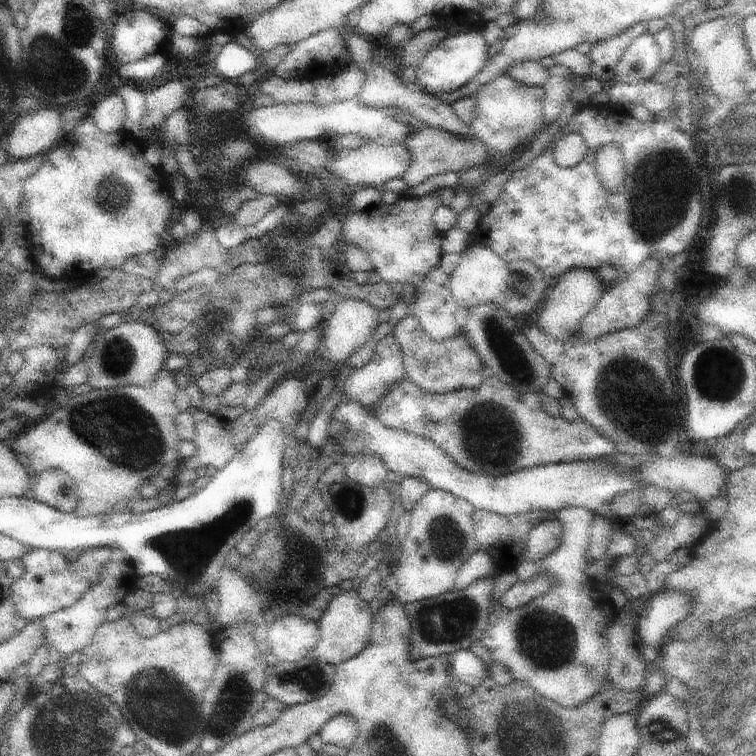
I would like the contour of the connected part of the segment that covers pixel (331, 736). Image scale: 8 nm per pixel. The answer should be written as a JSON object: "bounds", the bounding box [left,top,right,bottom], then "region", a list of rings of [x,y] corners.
{"bounds":[317,714,359,752],"region":[[[333,714],[333,718],[329,722],[325,722],[325,726],[321,728],[317,744],[343,746],[349,752],[357,734],[359,734],[359,730],[357,730],[357,722],[353,722],[353,718],[349,718],[347,714]]]}

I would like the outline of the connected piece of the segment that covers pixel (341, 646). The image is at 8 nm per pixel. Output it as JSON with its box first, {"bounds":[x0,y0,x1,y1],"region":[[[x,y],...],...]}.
{"bounds":[313,590,373,666],"region":[[[347,590],[347,592],[335,594],[327,602],[327,608],[321,614],[321,618],[317,620],[319,642],[313,648],[313,656],[331,666],[337,666],[337,664],[357,656],[363,650],[363,646],[367,646],[367,642],[369,642],[371,626],[373,626],[373,614],[369,610],[369,604],[365,604],[357,596],[357,590]]]}

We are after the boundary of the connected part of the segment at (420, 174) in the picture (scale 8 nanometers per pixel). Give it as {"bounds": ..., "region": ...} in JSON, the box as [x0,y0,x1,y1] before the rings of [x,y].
{"bounds":[401,126,489,186],"region":[[[429,126],[417,128],[401,144],[411,154],[409,168],[403,174],[403,180],[405,180],[407,186],[417,186],[417,184],[425,182],[427,178],[431,178],[435,174],[445,174],[445,172],[455,172],[457,174],[459,170],[469,170],[473,166],[485,168],[489,164],[487,162],[489,154],[485,152],[485,146],[479,140],[475,140],[475,136],[471,136],[471,138],[455,136],[455,134],[445,132],[441,128],[429,128]]]}

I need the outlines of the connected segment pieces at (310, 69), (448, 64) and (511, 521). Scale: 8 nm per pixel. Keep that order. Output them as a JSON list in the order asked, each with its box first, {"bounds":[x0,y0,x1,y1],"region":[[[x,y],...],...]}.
[{"bounds":[275,28,357,80],"region":[[[325,28],[321,32],[317,32],[315,36],[299,42],[297,46],[293,46],[293,50],[275,66],[275,76],[281,80],[319,80],[321,76],[325,76],[327,72],[333,72],[335,68],[353,68],[357,66],[357,62],[353,60],[353,56],[349,54],[343,38],[341,38],[341,30],[337,28]]]},{"bounds":[415,30,489,96],"region":[[[467,30],[467,32],[459,32],[455,36],[445,36],[437,42],[435,48],[431,48],[425,54],[423,62],[417,66],[415,84],[421,86],[421,90],[429,96],[455,92],[461,86],[465,86],[467,82],[471,82],[473,78],[477,78],[477,74],[483,70],[483,66],[487,66],[487,62],[489,62],[487,50],[489,50],[489,46],[485,44],[485,38],[477,30]]]},{"bounds":[471,508,543,572],"region":[[[473,508],[471,518],[473,518],[473,538],[477,542],[477,552],[485,552],[491,558],[497,572],[511,572],[511,570],[519,570],[521,556],[525,554],[525,548],[527,548],[529,532],[543,522],[543,512],[535,510],[529,514],[501,516],[489,510]]]}]

